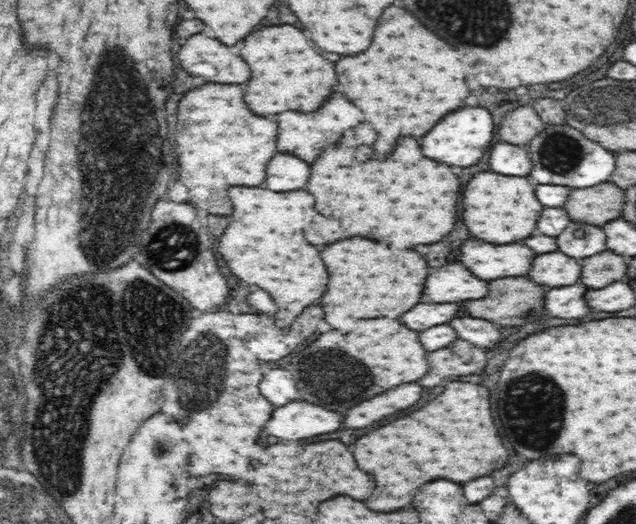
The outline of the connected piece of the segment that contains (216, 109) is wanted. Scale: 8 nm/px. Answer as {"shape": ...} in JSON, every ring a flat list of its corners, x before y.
{"shape":[[214,82,186,92,178,104,176,118,176,172,190,190,190,202,210,214,230,214,232,204,226,194,228,188,258,186,266,178,266,164,278,152,276,118,254,116,238,84]]}

